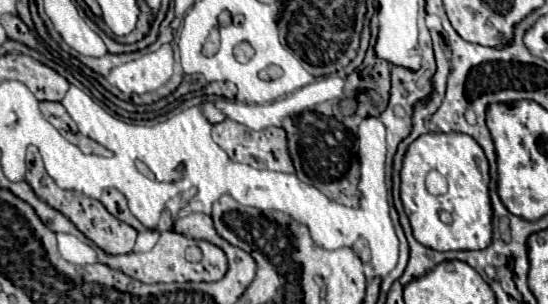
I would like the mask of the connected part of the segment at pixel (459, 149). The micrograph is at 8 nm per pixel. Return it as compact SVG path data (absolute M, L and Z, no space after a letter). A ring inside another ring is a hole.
M425 133L419 135L405 151L403 167L401 167L401 201L403 209L409 217L413 237L423 243L425 247L437 249L437 251L473 251L473 249L485 249L491 241L491 209L489 209L489 165L483 149L479 143L465 135L465 133ZM437 169L449 183L449 191L445 195L431 195L425 187L425 175ZM439 211L447 211L453 221L451 225L443 223L439 219Z

